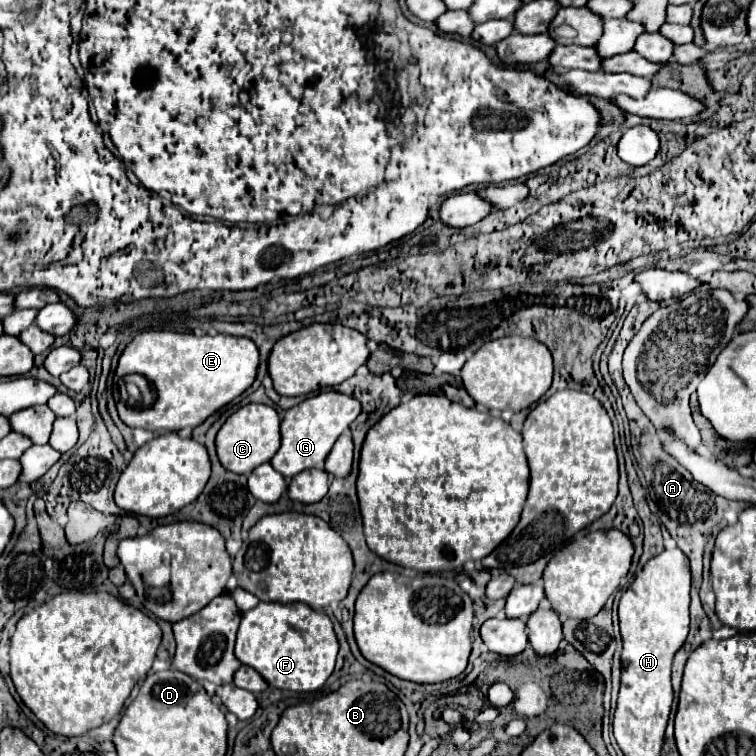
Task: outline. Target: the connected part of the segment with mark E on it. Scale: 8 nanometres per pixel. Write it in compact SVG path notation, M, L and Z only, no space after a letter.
M147 330L122 352L114 374L118 414L130 428L196 428L216 410L248 390L258 374L258 346L244 336L194 336L173 330Z

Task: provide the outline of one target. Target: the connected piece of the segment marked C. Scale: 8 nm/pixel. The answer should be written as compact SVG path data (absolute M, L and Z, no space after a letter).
M246 404L236 410L220 428L216 436L216 452L220 464L236 474L250 474L256 466L272 460L280 448L280 416L266 404Z

